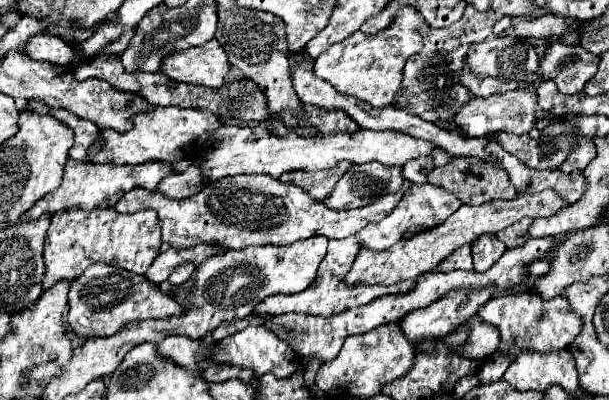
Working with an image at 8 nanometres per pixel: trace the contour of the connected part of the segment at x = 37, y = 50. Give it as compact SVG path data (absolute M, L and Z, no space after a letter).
M55 35L33 37L25 49L29 51L27 55L31 59L49 61L49 63L57 63L57 65L67 65L73 59L73 47Z

